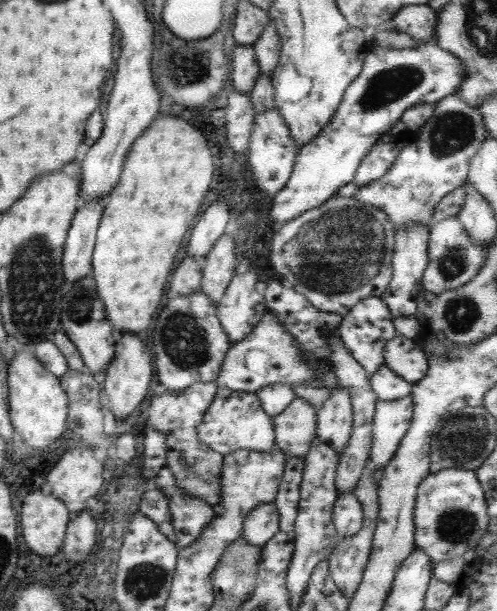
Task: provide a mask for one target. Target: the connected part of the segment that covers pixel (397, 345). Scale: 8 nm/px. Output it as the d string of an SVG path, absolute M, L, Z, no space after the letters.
M402 334L387 340L383 357L385 365L412 384L423 378L428 370L428 359L424 350L416 346L413 339Z

